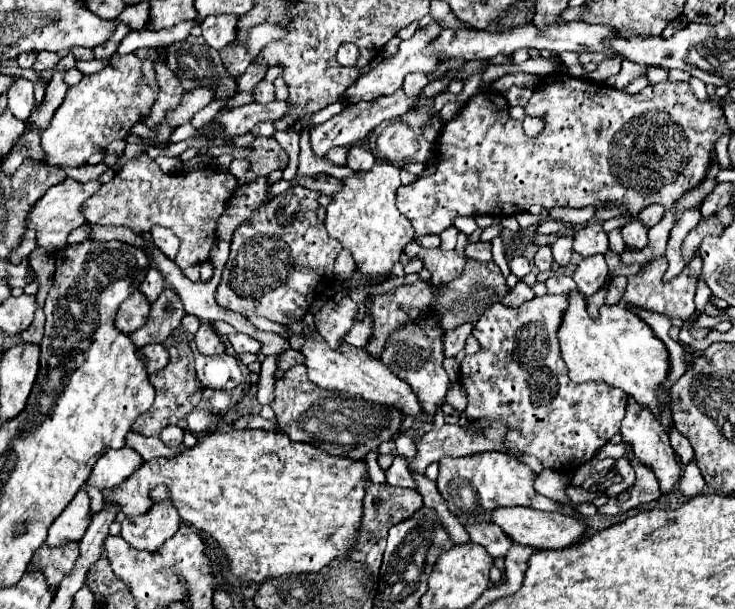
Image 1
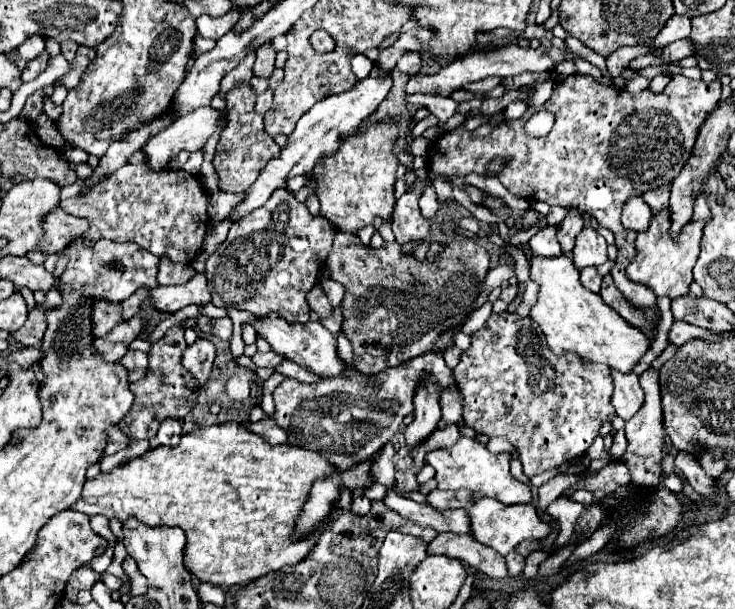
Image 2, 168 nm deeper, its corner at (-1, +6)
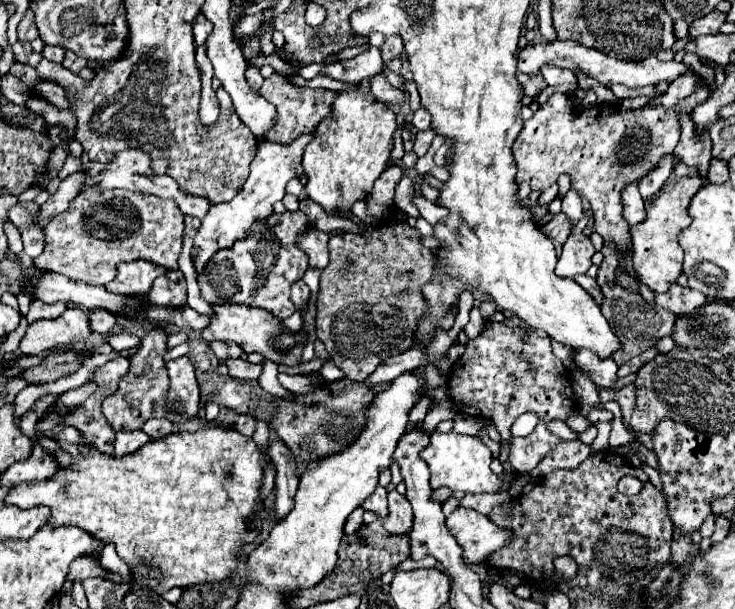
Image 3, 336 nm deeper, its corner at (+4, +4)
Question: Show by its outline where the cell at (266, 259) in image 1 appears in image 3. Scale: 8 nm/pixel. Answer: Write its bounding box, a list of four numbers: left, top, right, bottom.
[197,211,311,319]

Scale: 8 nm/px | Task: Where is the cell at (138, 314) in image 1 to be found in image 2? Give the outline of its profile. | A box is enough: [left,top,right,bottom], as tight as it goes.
[92,301,122,337]

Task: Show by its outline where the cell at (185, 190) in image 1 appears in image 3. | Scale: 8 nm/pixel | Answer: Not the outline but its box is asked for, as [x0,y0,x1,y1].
[35,187,183,285]

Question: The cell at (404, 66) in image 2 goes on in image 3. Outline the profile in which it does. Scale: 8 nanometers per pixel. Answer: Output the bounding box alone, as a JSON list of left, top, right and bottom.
[381,37,403,61]

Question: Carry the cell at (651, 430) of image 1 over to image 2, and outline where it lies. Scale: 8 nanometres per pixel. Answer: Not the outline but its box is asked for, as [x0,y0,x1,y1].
[610,369,644,421]

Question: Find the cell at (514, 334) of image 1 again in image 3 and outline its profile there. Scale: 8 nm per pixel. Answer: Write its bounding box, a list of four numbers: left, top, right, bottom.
[449,319,575,471]

